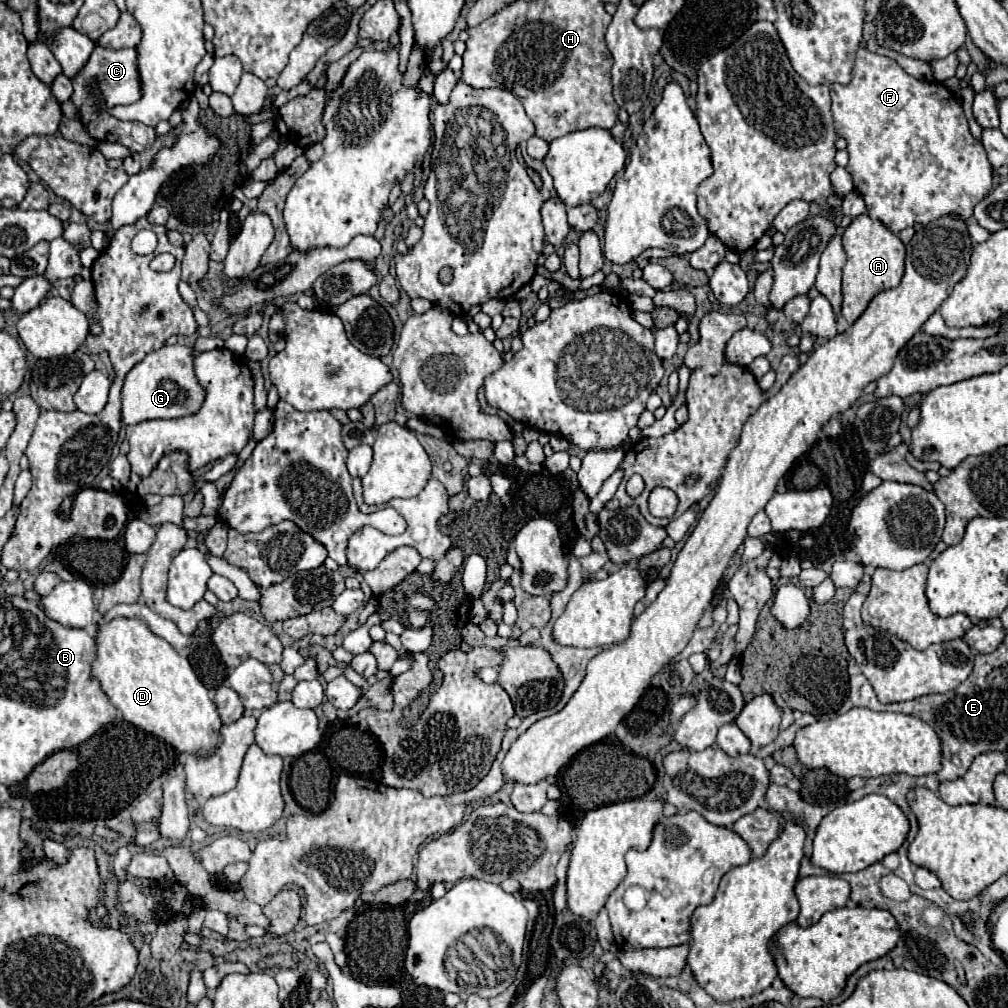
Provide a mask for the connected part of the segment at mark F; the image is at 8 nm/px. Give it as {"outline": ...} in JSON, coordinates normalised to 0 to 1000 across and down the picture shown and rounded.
{"outline":[[[854,47],[850,51],[846,80],[840,86],[824,84],[824,98],[828,130],[840,140],[840,170],[846,176],[846,184],[856,195],[862,215],[878,221],[888,233],[898,225],[906,225],[908,221],[920,223],[936,213],[949,213],[959,219],[965,213],[967,201],[981,191],[985,166],[979,160],[975,144],[961,132],[951,98],[938,84],[912,80],[898,72],[890,61]]]}

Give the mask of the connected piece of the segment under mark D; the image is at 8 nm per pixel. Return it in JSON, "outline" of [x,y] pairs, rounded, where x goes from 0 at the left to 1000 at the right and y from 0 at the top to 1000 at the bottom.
{"outline":[[[112,614],[112,616],[104,618],[104,620],[100,620],[100,622],[98,622],[98,630],[96,630],[94,636],[96,636],[96,654],[94,654],[94,658],[92,658],[92,672],[96,672],[96,674],[100,676],[100,684],[106,688],[108,695],[120,705],[120,709],[122,709],[124,715],[128,715],[130,719],[134,719],[134,721],[138,721],[138,723],[142,723],[142,725],[146,725],[146,727],[150,727],[150,729],[154,729],[156,733],[168,737],[176,747],[189,747],[189,749],[193,749],[193,751],[209,751],[209,749],[219,741],[219,737],[221,737],[221,729],[219,729],[219,719],[221,719],[221,717],[219,717],[219,711],[217,711],[217,707],[215,707],[215,701],[213,701],[211,693],[207,691],[207,684],[197,676],[197,672],[193,670],[193,666],[191,666],[191,662],[189,662],[189,658],[188,658],[186,652],[180,652],[164,634],[152,630],[152,628],[144,622],[144,618],[140,618],[140,616],[136,616],[136,614]]]}

